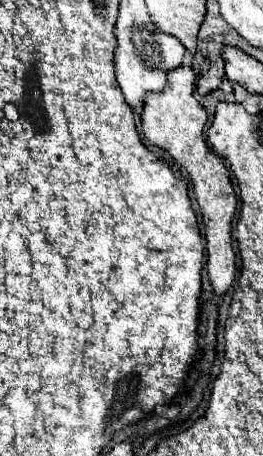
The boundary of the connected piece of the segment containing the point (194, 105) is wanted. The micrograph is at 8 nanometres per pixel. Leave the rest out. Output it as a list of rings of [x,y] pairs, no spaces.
[[[178,67],[170,71],[168,83],[162,93],[148,95],[144,101],[142,111],[142,131],[148,143],[164,149],[172,155],[172,159],[186,169],[192,179],[194,195],[202,211],[204,227],[206,227],[206,251],[208,251],[208,277],[214,289],[214,303],[228,293],[236,273],[236,255],[232,251],[232,217],[236,213],[236,195],[232,191],[232,183],[228,171],[218,155],[210,151],[204,141],[204,127],[208,121],[206,109],[194,99],[194,85],[196,85],[198,71],[194,67]]]

